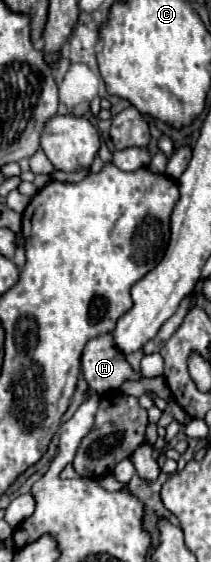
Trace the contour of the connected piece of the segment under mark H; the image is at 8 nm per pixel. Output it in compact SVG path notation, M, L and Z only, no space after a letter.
M112 334L96 336L84 346L80 368L88 386L94 388L100 396L118 390L124 380L136 378L124 354L114 348Z

